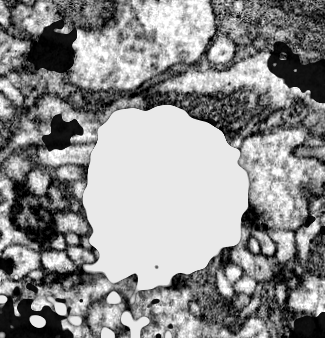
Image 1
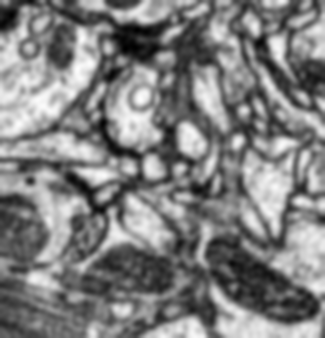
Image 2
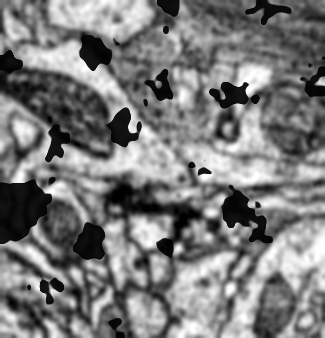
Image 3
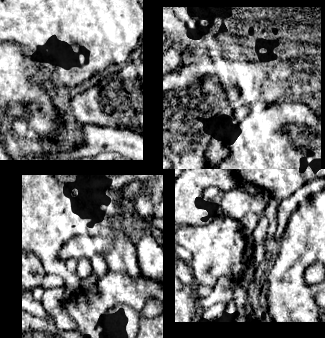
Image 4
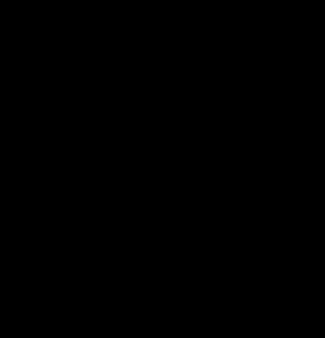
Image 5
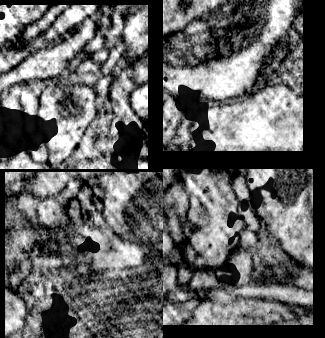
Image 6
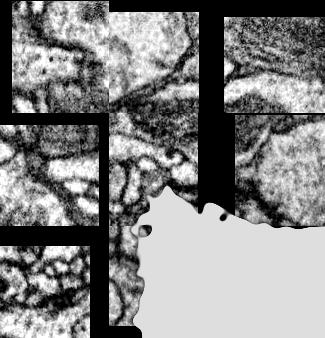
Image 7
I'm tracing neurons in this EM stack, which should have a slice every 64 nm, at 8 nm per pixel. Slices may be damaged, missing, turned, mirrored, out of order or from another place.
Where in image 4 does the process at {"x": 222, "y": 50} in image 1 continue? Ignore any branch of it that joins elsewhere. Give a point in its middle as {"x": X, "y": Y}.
{"x": 170, "y": 60}

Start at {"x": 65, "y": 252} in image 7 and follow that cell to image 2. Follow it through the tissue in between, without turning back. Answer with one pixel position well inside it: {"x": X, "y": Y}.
{"x": 238, "y": 140}

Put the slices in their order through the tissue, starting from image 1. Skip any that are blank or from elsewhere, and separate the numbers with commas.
1, 7, 4, 2, 6, 3

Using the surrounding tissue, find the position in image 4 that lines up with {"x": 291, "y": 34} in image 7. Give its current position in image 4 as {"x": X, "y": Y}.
{"x": 238, "y": 13}

